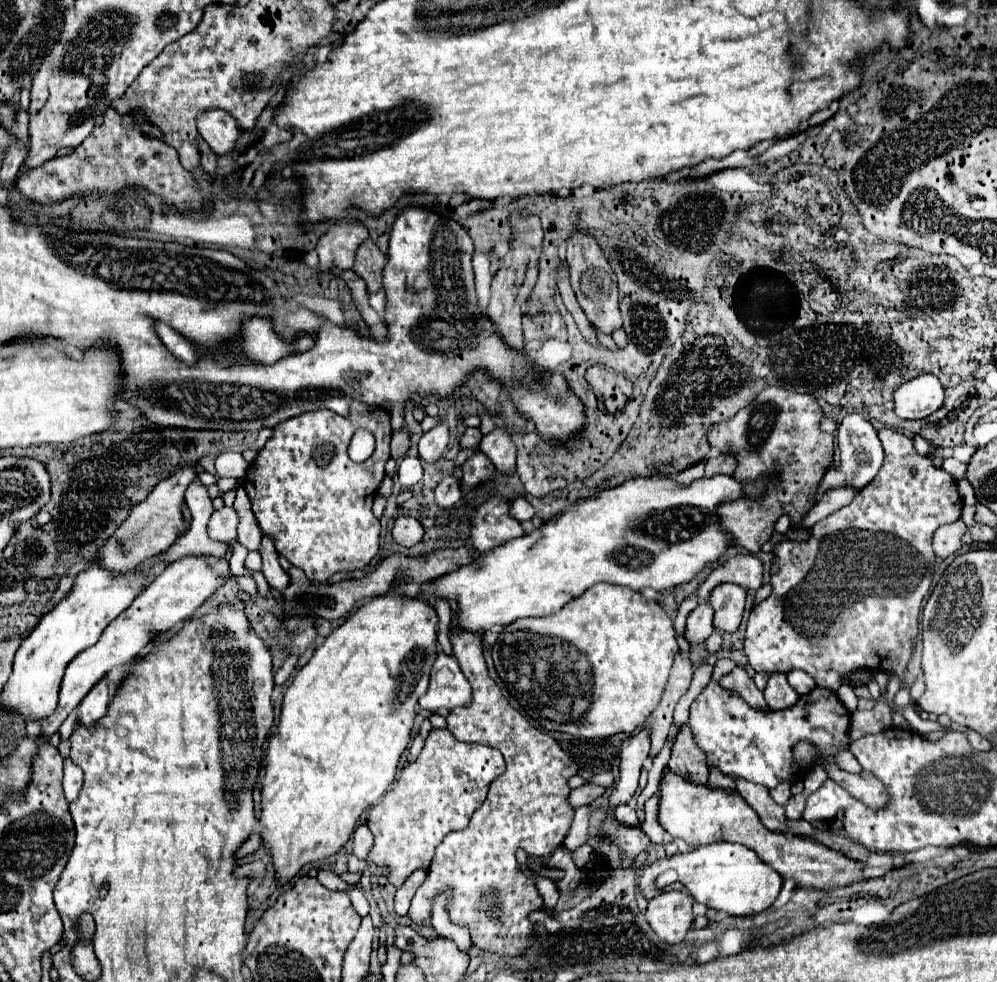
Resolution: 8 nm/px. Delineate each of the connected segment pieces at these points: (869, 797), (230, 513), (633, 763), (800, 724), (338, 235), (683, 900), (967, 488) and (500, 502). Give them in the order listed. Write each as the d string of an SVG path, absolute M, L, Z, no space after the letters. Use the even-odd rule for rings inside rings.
M830 763L828 777L838 781L852 797L864 801L870 807L882 807L888 803L888 795L884 793L880 780L872 773L850 774Z
M222 507L220 511L214 511L208 523L208 537L212 541L224 541L224 543L232 543L236 541L236 527L238 527L238 511L236 507Z
M646 729L622 741L618 781L614 783L610 791L610 799L608 799L610 811L614 811L614 807L622 803L628 803L630 797L636 793L638 777L640 777L644 761L648 759L648 753L650 753L650 735Z
M710 681L692 703L688 725L692 727L698 747L706 751L708 765L716 765L730 777L742 777L772 789L792 777L792 747L796 741L808 739L818 747L828 747L828 759L832 751L848 745L850 711L834 691L818 687L802 695L790 709L754 711L738 695L730 697L718 681Z
M336 221L318 239L316 253L320 257L320 271L330 267L352 269L358 245L368 239L368 229L362 221Z
M682 891L658 893L648 903L646 921L662 941L680 943L694 921L692 897Z
M960 479L960 481L956 481L956 483L958 483L958 493L960 493L964 505L976 505L978 501L976 501L976 497L974 497L972 485L968 485L966 479Z
M492 497L490 501L482 502L482 505L472 511L472 527L470 527L470 541L478 553L488 553L498 545L504 545L510 539L516 539L524 535L520 523L506 515L510 508L510 502L505 497ZM496 508L502 509L497 512Z

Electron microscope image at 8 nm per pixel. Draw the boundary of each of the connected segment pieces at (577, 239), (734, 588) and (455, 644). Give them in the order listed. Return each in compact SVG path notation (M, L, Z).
M582 231L572 233L572 237L566 241L566 247L568 247L566 261L568 261L568 269L570 269L570 281L572 281L572 289L578 297L580 307L584 309L590 323L594 323L598 329L602 329L604 333L610 335L614 329L622 327L620 309L618 309L616 275L614 275L612 267L608 265L608 259L604 257L596 237L592 237L590 233L582 233Z
M718 585L710 593L710 605L714 607L714 627L720 631L736 631L746 605L746 591L740 585Z
M450 599L450 609L450 643L464 677L472 685L472 703L450 711L446 717L448 729L458 741L498 749L504 755L508 771L492 781L488 797L474 811L470 825L464 831L448 833L436 847L428 877L416 891L408 917L418 925L430 925L432 897L440 889L452 889L448 903L450 919L470 927L474 945L498 955L520 955L534 933L528 913L542 907L542 895L534 881L518 869L516 849L524 847L528 855L546 857L554 847L562 845L574 817L574 809L566 801L570 793L566 781L576 775L578 765L550 735L530 725L508 703L488 673L482 655L482 635L460 629L456 599Z

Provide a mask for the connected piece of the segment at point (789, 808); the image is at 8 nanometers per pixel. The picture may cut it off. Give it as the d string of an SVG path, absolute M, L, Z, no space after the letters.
M794 795L788 799L786 803L786 817L796 821L802 817L802 811L804 811L804 803L806 803L806 797L804 795Z

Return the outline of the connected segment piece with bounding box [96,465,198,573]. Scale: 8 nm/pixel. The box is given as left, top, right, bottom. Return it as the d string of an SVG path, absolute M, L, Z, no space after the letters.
M186 465L186 467L178 469L174 475L162 479L152 489L148 499L144 499L140 505L136 505L130 511L124 525L120 525L120 529L116 529L114 535L108 539L108 543L100 548L96 557L102 561L102 565L114 573L124 573L128 569L136 569L136 565L140 565L144 559L166 551L178 537L182 537L188 531L186 519L182 515L184 493L186 493L188 485L196 479L198 479L198 473L192 465Z

